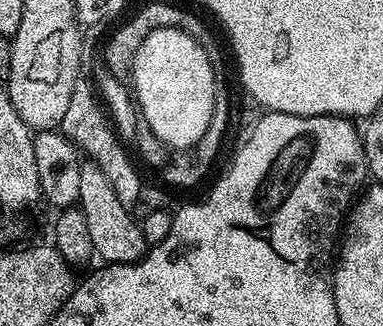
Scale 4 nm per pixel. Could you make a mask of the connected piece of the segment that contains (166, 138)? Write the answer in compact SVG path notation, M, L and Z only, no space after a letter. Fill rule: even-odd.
M180 28L153 30L153 34L141 42L141 50L137 50L130 79L135 84L133 95L139 106L142 123L149 125L153 134L157 134L157 138L161 138L161 142L165 142L172 150L193 147L206 134L214 112L215 78L214 68L205 50L188 32Z

